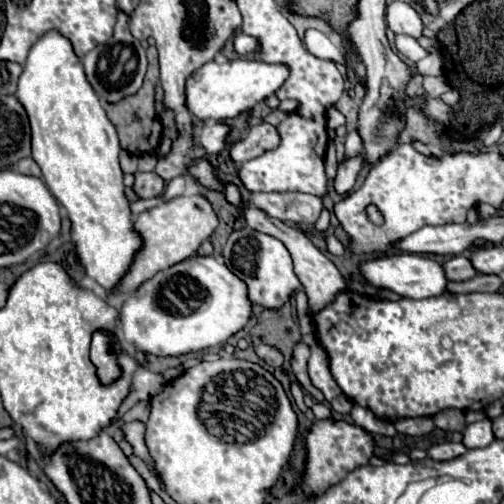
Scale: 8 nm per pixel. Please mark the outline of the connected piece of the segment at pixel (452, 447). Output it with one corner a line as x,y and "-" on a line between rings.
445,442
445,444
437,444
433,446
427,454
429,458
433,460
451,460
451,458
457,458
461,454
465,454
467,448
463,444
457,444
457,442

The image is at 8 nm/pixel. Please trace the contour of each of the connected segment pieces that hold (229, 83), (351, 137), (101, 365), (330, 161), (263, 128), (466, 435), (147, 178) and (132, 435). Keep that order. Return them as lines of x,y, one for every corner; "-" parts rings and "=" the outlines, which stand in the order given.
237,58
227,62
211,62
195,70
187,80
187,108
199,120
227,120
239,114
251,112
251,108
265,98
273,96
281,84
287,80
289,68
285,64
269,64
259,58
=
356,129
347,134
345,141
345,158
353,157
361,152
362,141
=
95,330
91,338
91,362
97,370
97,378
103,386
109,386
121,378
121,366
119,366
119,354
115,350
115,344
121,344
119,336
111,330
=
329,146
327,154
325,154
325,172
327,172
329,180
335,178
335,172
337,172
337,158
335,158
335,150
333,150
333,146
=
263,122
259,126
253,126
249,130
249,134
231,148
231,158
233,158
235,166
241,166
247,160
253,160
269,150
275,150
279,146
279,142
281,142
281,138
279,138
277,128
=
483,418
479,422
469,424
463,432
463,444
467,448
485,448
485,446
489,446
495,440
491,424
493,422
489,418
=
137,172
135,174
135,186
133,186
133,190
141,198
153,198
153,196
161,196
163,194
165,182
155,172
=
127,422
127,424
121,424
121,432
123,432
125,440
131,444
133,454
143,460
143,464
149,468
149,472
155,478
159,478
155,462
153,462
153,458
151,458
151,454
147,450
147,444
145,444
145,424
143,422

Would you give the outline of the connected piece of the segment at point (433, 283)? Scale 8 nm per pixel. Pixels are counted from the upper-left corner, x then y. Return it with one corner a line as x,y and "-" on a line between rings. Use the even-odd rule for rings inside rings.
393,252
391,256
379,256
373,258
371,262
365,262
361,266
361,272
365,274
367,282
371,282
373,286
379,288
387,288
399,296
407,296
407,298
429,298
429,296
441,296
447,292
447,276
445,276
445,268
431,260
425,258
421,254
405,254
405,252

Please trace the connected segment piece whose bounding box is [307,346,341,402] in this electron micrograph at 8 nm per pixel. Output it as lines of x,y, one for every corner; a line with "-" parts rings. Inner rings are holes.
311,346
311,356
309,356
309,378
311,384
315,388
319,388
327,402
331,402
335,396
341,394
341,388
337,386
337,382
333,380
331,372
329,372
329,364
327,364
327,354
321,346

